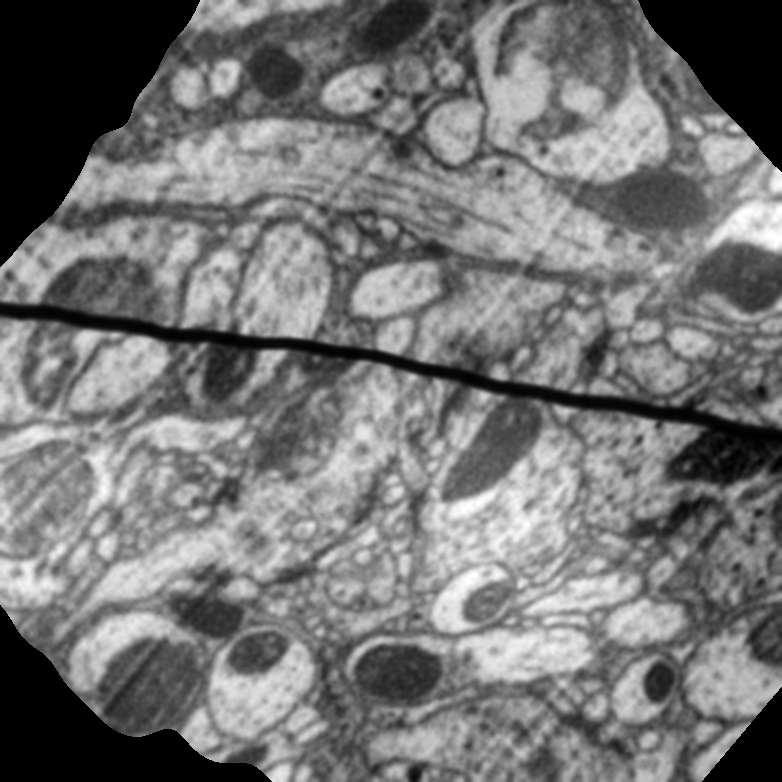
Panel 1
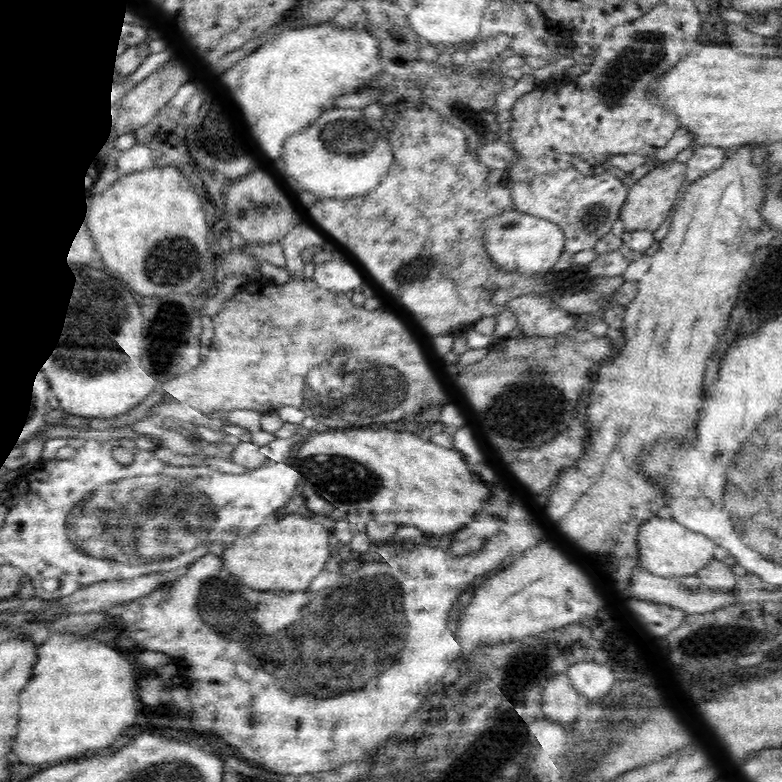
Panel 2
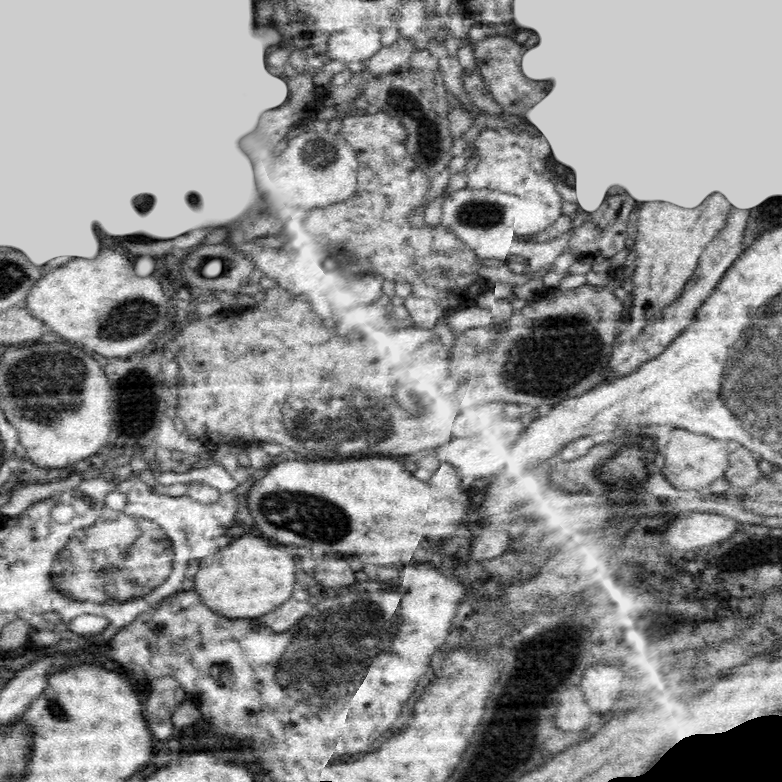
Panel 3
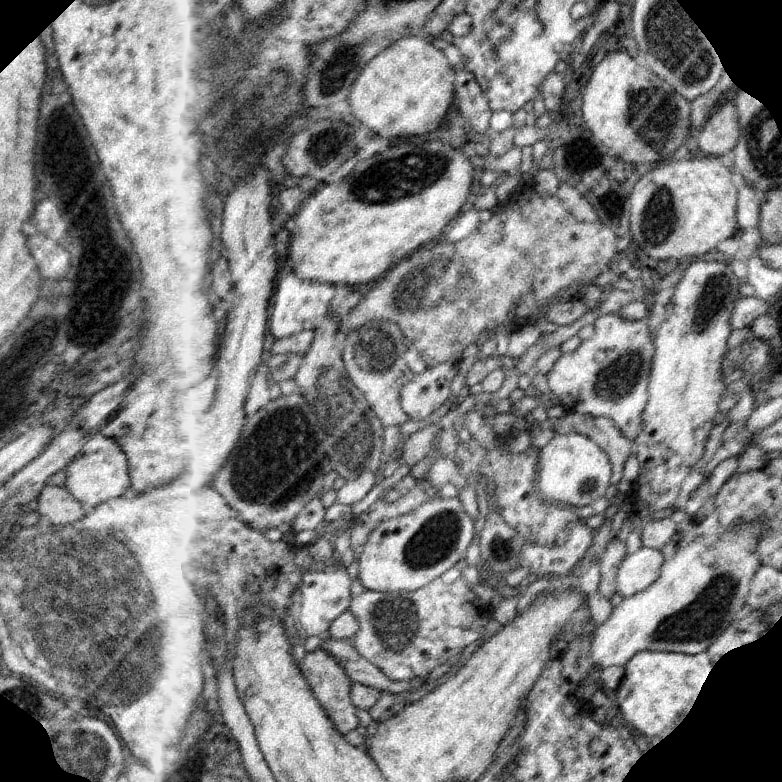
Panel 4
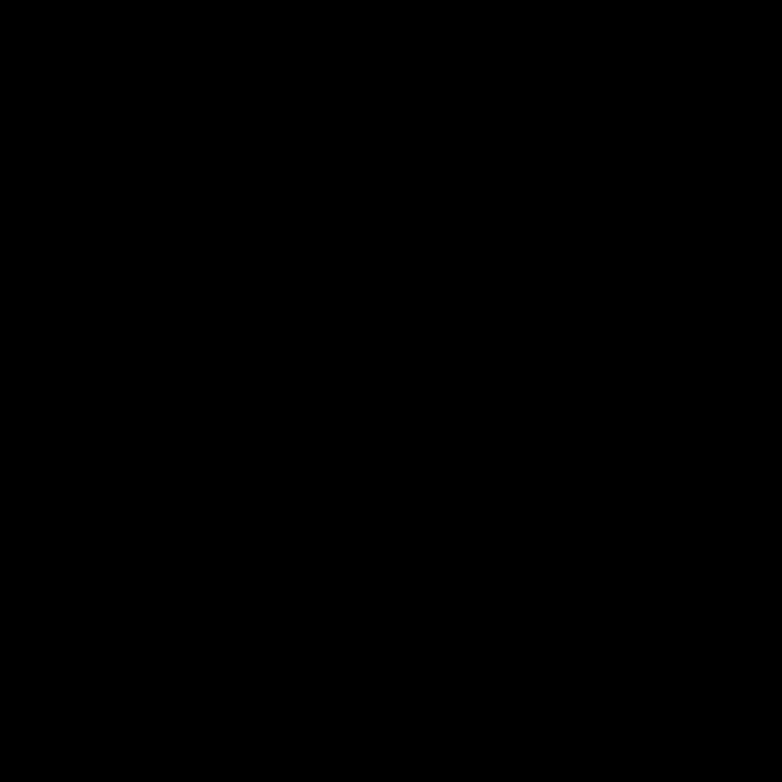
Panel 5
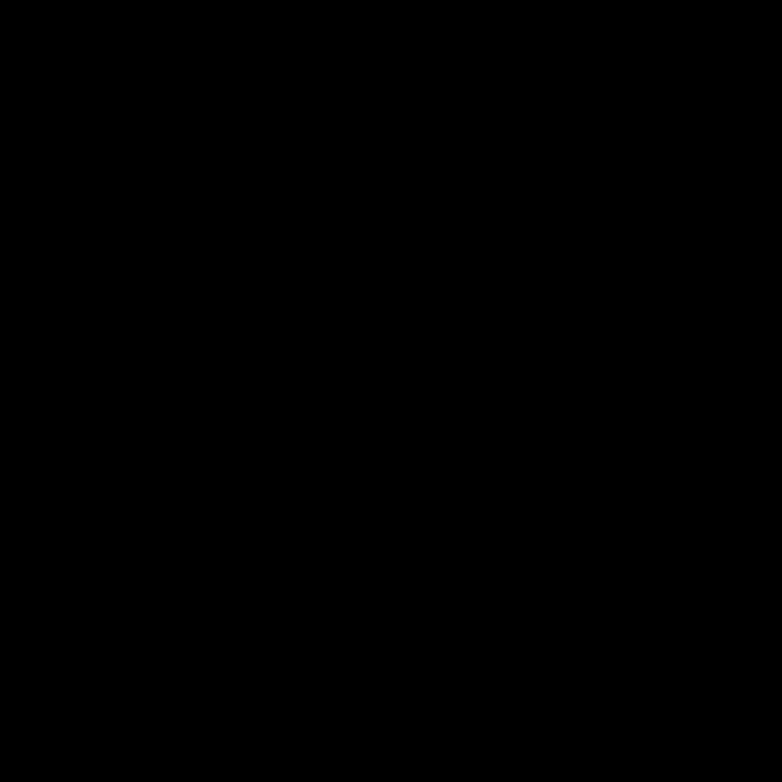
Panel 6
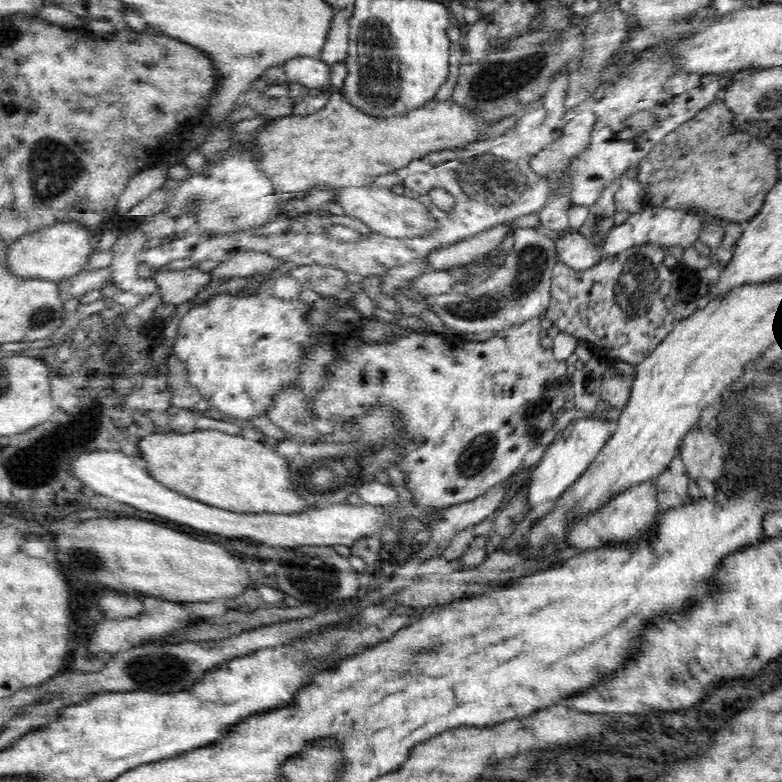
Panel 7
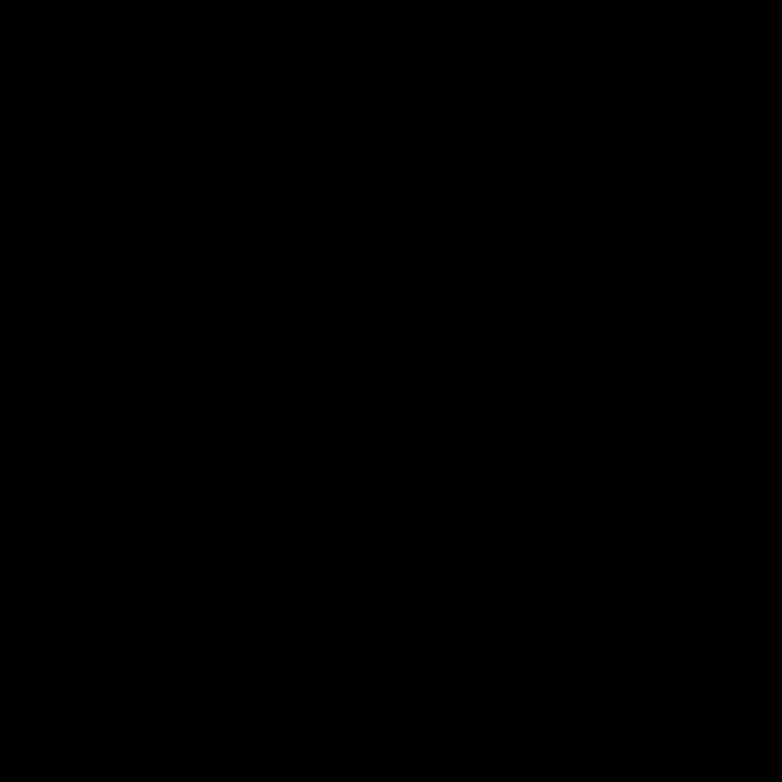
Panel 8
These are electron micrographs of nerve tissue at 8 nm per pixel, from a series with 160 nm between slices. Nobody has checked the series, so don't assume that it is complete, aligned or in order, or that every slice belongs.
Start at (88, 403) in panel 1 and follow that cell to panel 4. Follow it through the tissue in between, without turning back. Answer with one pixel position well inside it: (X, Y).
(405, 90)

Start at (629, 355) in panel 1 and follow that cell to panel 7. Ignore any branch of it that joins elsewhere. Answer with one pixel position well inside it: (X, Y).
(695, 163)

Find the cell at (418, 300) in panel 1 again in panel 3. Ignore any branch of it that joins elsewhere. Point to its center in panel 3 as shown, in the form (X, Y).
(475, 456)

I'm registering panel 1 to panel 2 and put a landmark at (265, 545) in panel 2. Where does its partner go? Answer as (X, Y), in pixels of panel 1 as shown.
(111, 405)

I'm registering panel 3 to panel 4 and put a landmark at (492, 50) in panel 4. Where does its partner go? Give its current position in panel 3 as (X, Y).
(151, 553)

